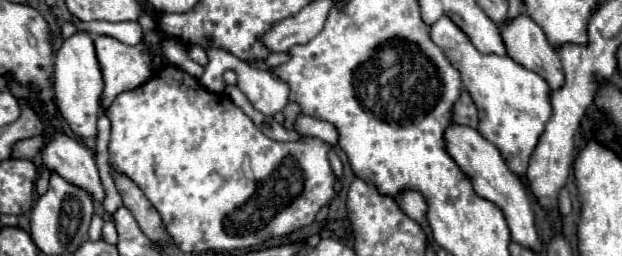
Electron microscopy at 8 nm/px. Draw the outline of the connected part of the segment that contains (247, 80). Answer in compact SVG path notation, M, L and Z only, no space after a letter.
M207 46L207 56L209 56L209 64L205 66L205 74L201 76L201 84L211 90L217 92L217 68L229 68L237 74L237 86L241 88L241 92L251 100L251 104L263 112L265 116L273 116L275 112L281 112L287 102L289 102L289 86L287 82L283 82L281 78L277 78L275 74L271 74L269 70L261 70L261 68L253 68L247 62L235 58L233 54L227 54L227 50L219 50L219 46Z

